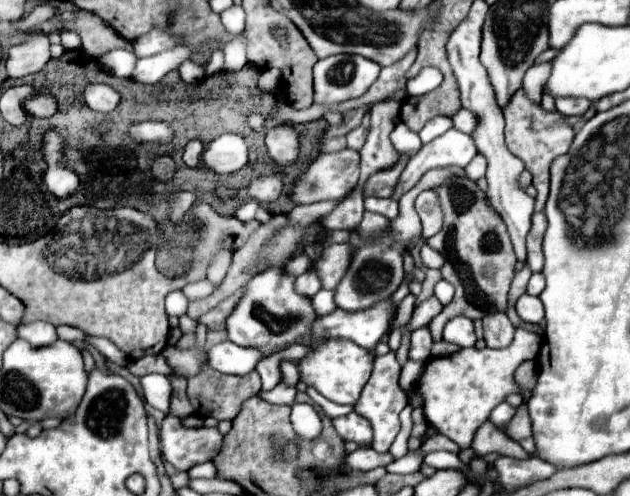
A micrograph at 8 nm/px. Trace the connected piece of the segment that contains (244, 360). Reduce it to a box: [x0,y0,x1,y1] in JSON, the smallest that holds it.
[208,341,262,375]

